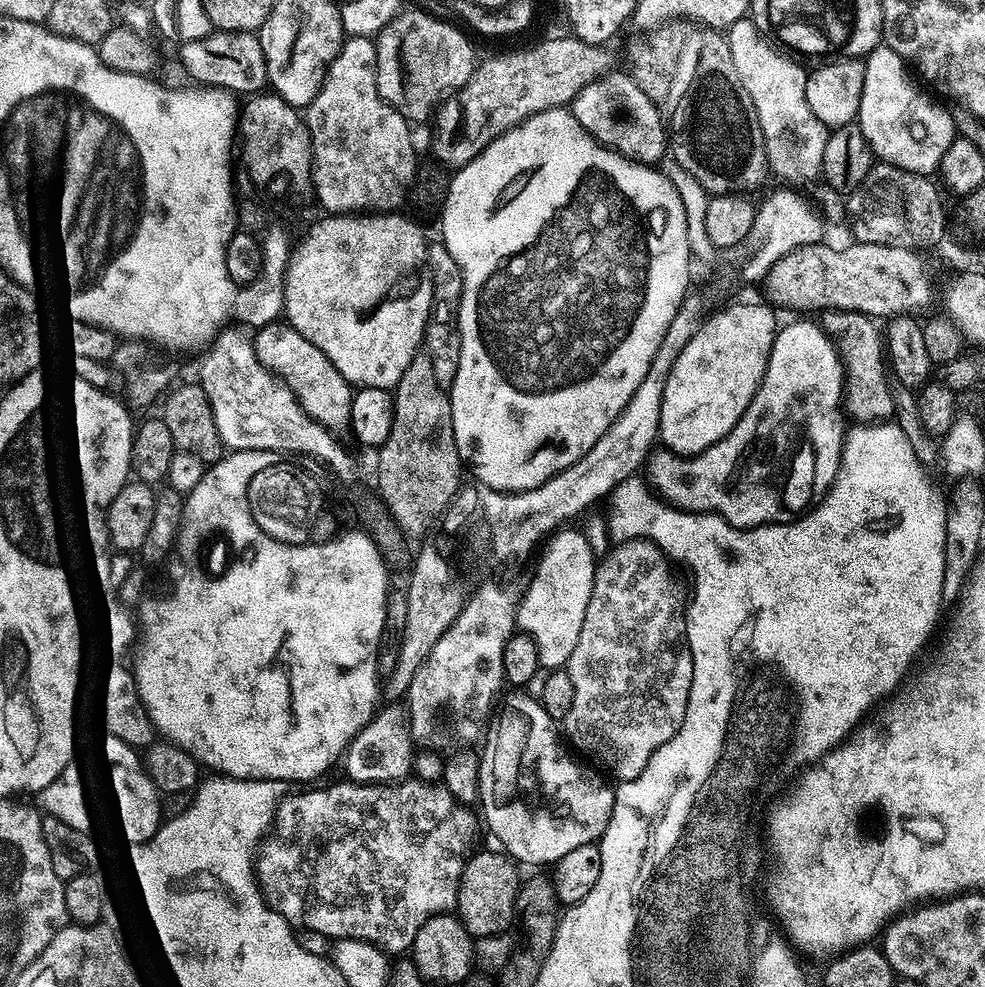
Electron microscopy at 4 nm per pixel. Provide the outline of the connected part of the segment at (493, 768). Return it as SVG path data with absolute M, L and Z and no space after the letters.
M535 695L532 696L512 696L508 700L508 705L501 707L498 712L498 720L500 716L500 725L496 728L496 737L492 740L492 761L487 761L486 764L486 778L481 779L480 782L480 799L478 801L479 807L484 807L484 818L482 820L488 823L488 828L494 835L500 839L499 847L503 849L507 855L511 856L513 860L524 864L548 864L548 866L555 865L556 861L561 860L566 854L570 854L570 850L575 850L578 846L586 846L587 844L594 844L599 841L600 837L604 835L606 826L610 822L610 814L614 810L614 798L616 793L613 785L607 784L598 773L595 772L595 767L587 768L584 764L579 764L575 760L575 755L567 756L566 753L560 749L560 740L562 744L562 736L558 731L557 721L552 719L552 715L547 712L544 705L540 703Z

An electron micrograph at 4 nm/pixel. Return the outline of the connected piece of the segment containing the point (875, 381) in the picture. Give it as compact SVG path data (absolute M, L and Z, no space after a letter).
M837 308L827 309L822 316L825 332L840 332L838 351L840 359L844 362L846 412L851 419L853 416L856 422L882 422L894 412L893 385L890 383L890 372L886 367L886 336L881 325L879 328L876 324L879 323L871 316Z

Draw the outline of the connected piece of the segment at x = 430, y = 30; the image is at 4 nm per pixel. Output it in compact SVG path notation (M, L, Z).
M400 11L375 37L374 43L376 45L378 94L395 112L402 113L405 120L409 122L428 120L432 115L435 117L441 105L449 99L447 96L451 92L452 95L459 93L460 89L466 87L470 78L476 73L478 55L476 56L475 50L472 49L471 42L454 25L447 24L446 21L439 20L438 17L431 16L428 12Z

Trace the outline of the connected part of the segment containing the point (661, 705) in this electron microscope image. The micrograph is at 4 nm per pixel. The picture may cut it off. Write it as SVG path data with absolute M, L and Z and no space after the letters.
M647 538L621 541L605 561L596 565L590 606L586 606L586 618L582 618L582 634L578 634L578 646L574 646L574 654L570 654L566 665L570 682L574 682L574 706L570 706L570 714L562 721L567 743L569 740L577 753L593 756L597 765L605 764L617 781L638 778L654 750L678 734L686 718L686 702L694 678L684 621L686 604L683 599L680 601L680 592L668 570L668 558Z

